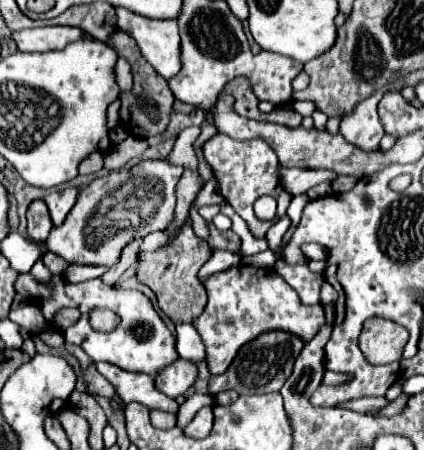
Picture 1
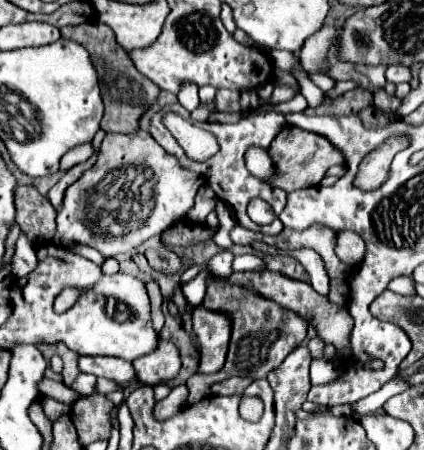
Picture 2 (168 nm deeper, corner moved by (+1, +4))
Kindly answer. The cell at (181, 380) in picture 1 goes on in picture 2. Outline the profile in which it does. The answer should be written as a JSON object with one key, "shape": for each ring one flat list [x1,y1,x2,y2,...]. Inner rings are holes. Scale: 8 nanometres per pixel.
{"shape":[[160,338,156,350,144,358,136,358,136,362,132,362,136,378,144,384,156,386,160,382,166,382,170,378,174,378,180,370,180,352,178,348]]}

